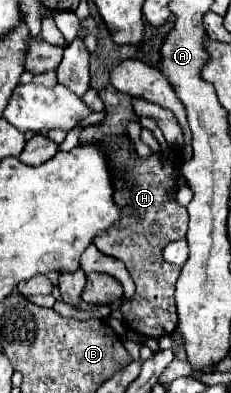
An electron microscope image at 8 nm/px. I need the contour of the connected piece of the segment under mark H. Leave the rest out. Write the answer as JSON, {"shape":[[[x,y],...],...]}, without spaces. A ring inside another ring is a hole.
{"shape":[[[117,92],[117,102],[111,104],[111,100],[107,102],[105,98],[105,104],[107,104],[105,108],[107,118],[95,126],[85,128],[79,136],[79,142],[105,140],[105,146],[109,152],[109,164],[113,172],[113,182],[115,182],[115,200],[117,200],[117,206],[121,208],[121,220],[113,228],[107,228],[105,232],[101,232],[101,236],[97,236],[93,244],[107,256],[111,256],[111,246],[115,246],[113,256],[125,262],[137,286],[135,296],[127,304],[123,304],[123,312],[121,312],[127,328],[147,338],[161,338],[161,336],[175,332],[177,328],[177,310],[175,310],[173,292],[175,292],[177,276],[181,272],[181,266],[175,266],[163,260],[161,248],[165,248],[165,244],[169,244],[171,240],[185,238],[189,216],[187,216],[185,206],[167,198],[167,190],[175,188],[173,168],[171,168],[167,154],[163,154],[163,158],[153,154],[147,160],[131,158],[127,154],[127,146],[119,146],[117,142],[109,138],[115,134],[123,134],[125,132],[123,126],[129,120],[137,120],[133,118],[131,96]],[[111,106],[117,106],[117,108],[111,108]]]}

